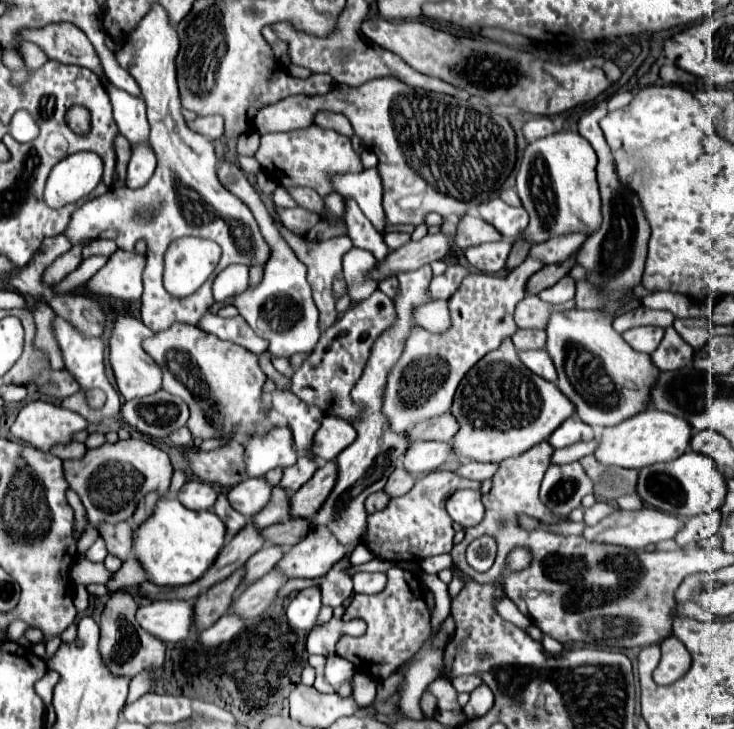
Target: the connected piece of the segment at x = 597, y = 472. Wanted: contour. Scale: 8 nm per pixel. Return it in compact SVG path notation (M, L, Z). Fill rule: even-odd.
M587 455L579 461L587 475L595 483L595 495L605 497L607 501L615 501L623 493L633 493L635 491L635 481L637 481L637 471L635 469L623 469L623 467L611 467L599 463L593 455Z

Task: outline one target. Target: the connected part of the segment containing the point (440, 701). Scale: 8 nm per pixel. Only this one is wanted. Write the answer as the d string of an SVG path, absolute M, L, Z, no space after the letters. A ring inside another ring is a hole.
M445 677L435 679L429 687L427 693L431 693L437 701L437 709L459 709L457 705L457 691L453 689L451 681Z

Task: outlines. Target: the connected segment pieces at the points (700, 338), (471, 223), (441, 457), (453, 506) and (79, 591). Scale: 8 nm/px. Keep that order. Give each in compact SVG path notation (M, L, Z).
M675 319L675 331L695 349L703 349L711 339L711 325L707 319Z
M465 215L465 217L459 221L457 229L459 229L457 247L461 247L461 249L486 243L483 242L483 239L486 239L487 242L501 240L501 234L492 225L479 219L479 217Z
M415 441L411 443L411 449L407 449L403 465L409 473L421 475L431 473L439 469L443 463L447 463L453 455L453 443L447 441Z
M461 489L447 501L447 513L453 521L461 523L463 527L473 527L481 523L485 515L485 507L481 501L481 491Z
M76 585L73 591L73 603L77 612L84 612L89 606L90 599L90 594L88 594L86 586Z

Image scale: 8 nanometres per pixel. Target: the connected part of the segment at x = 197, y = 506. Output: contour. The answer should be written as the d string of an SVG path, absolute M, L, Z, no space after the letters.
M193 479L193 481L187 481L183 485L183 489L177 493L177 499L187 509L193 509L193 511L209 511L215 505L217 491L209 483L203 483L199 479Z

